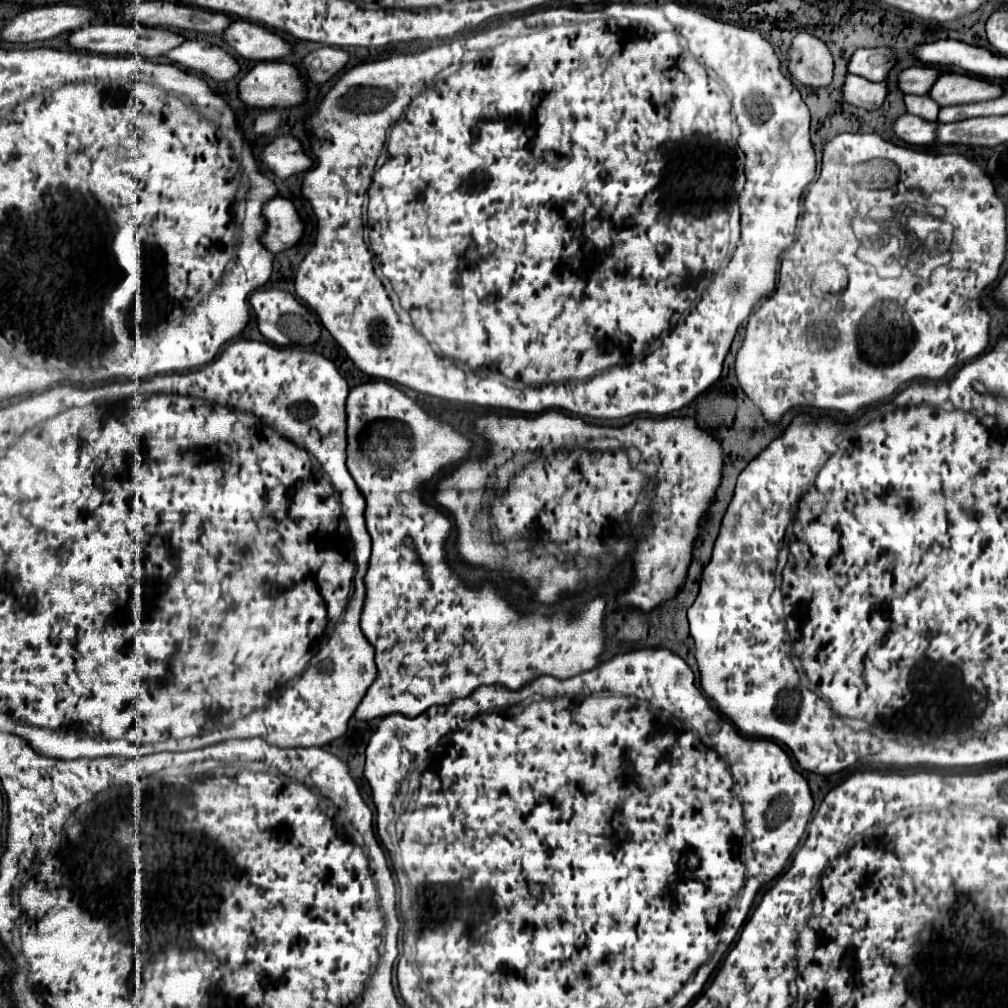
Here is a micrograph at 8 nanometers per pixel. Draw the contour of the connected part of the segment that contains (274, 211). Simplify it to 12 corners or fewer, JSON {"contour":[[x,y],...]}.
{"contour":[[281,196],[263,204],[269,252],[291,248],[303,234],[295,206]]}

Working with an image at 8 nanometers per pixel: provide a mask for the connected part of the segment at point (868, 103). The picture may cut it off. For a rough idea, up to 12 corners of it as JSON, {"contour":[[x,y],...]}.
{"contour":[[847,74],[841,100],[865,110],[879,108],[885,82]]}

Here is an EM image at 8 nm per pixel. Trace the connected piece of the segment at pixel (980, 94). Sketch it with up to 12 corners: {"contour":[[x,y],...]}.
{"contour":[[943,72],[929,90],[939,106],[983,102],[1003,88]]}

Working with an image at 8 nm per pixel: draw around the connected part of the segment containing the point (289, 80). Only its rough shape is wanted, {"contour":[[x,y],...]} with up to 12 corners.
{"contour":[[259,62],[239,82],[249,108],[295,106],[305,82],[285,62]]}

